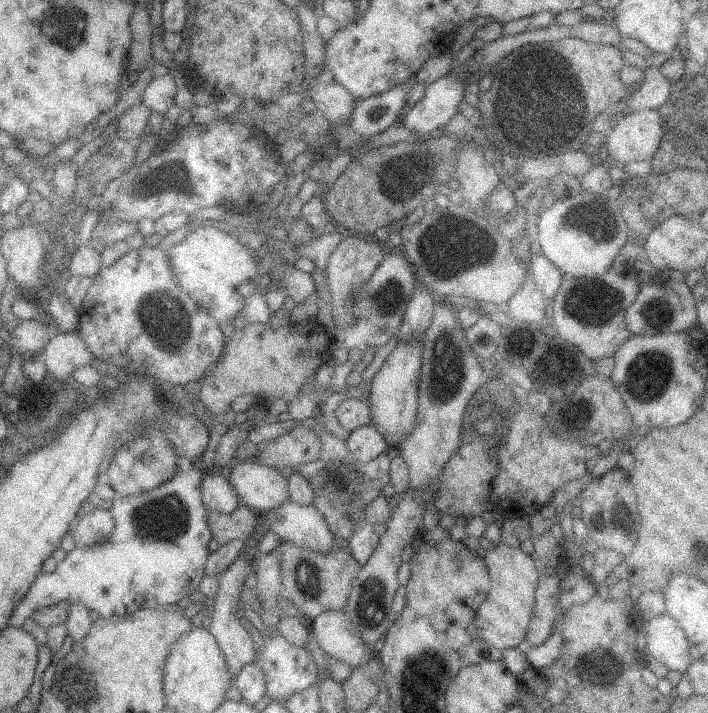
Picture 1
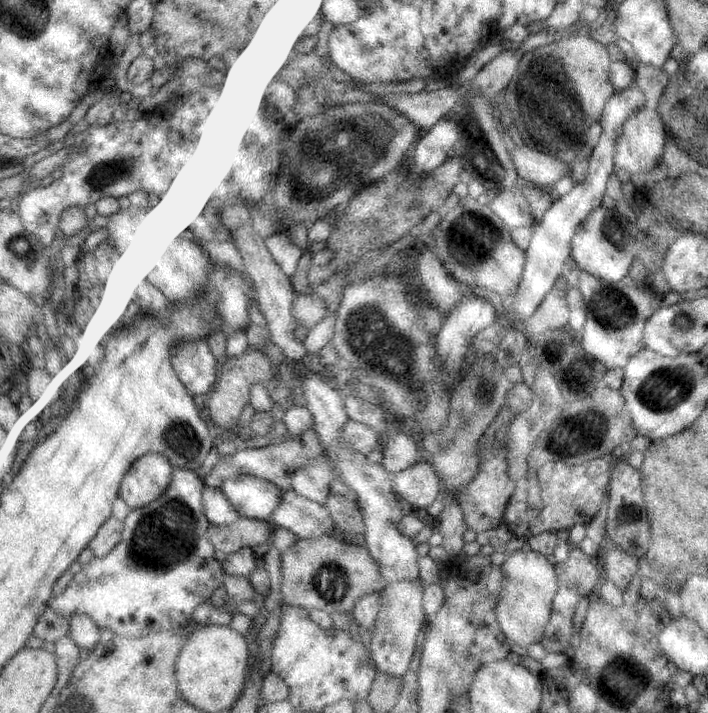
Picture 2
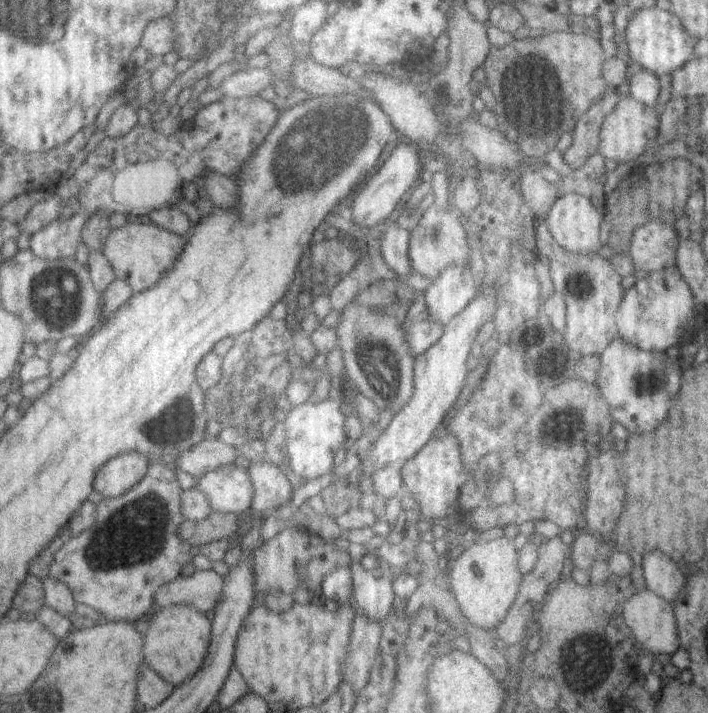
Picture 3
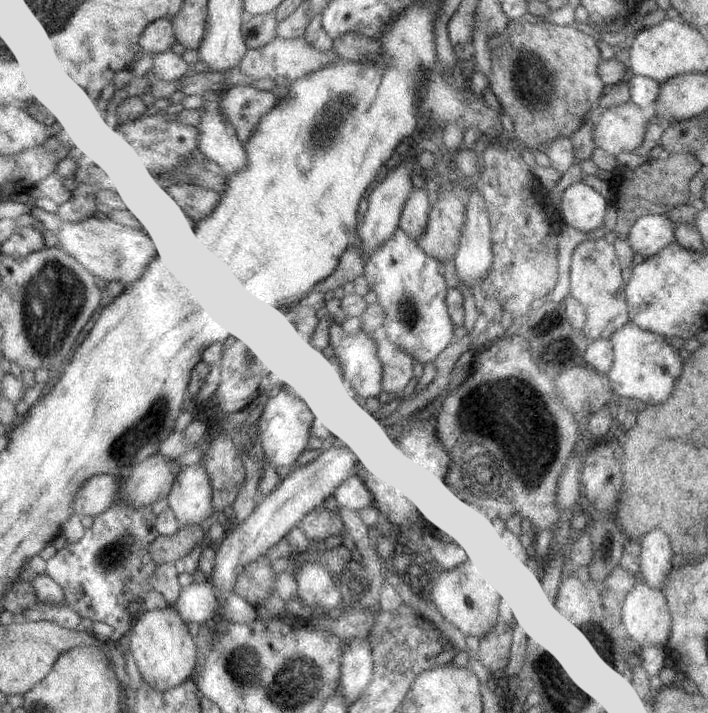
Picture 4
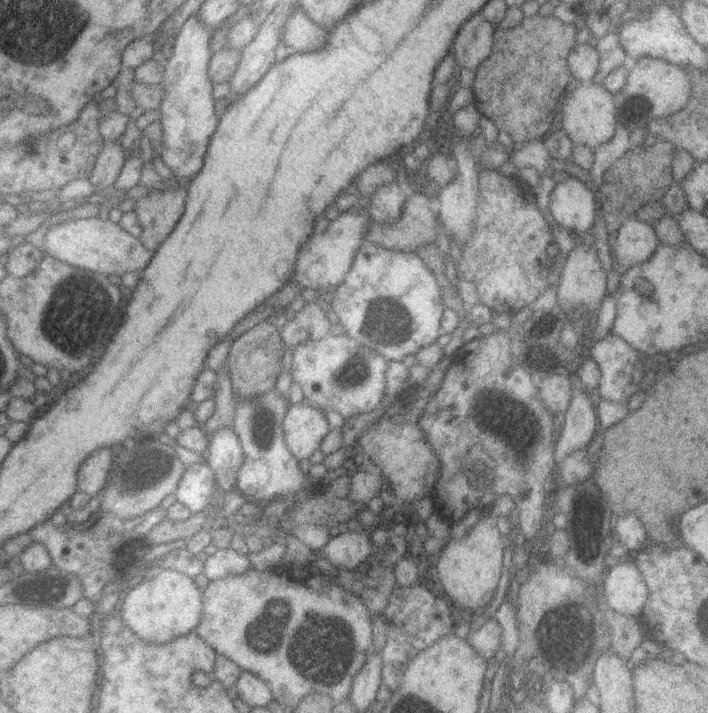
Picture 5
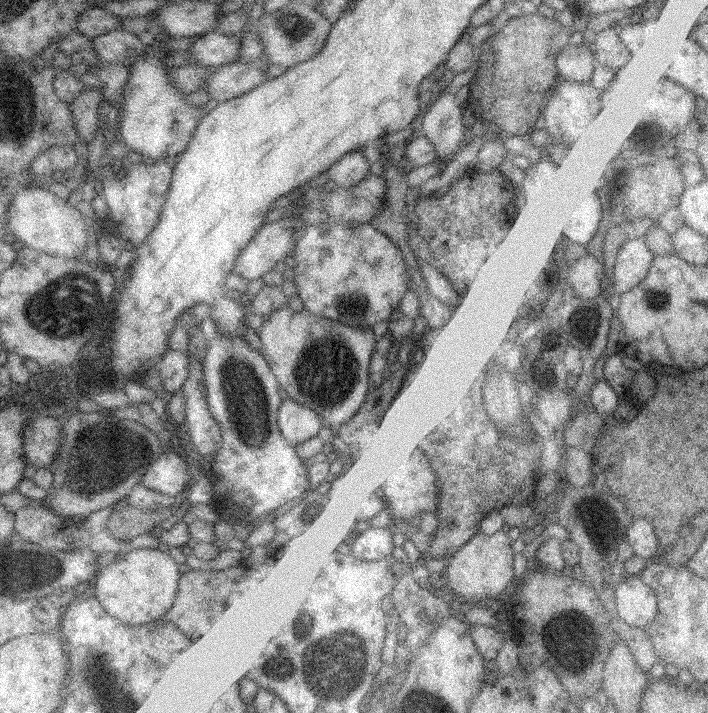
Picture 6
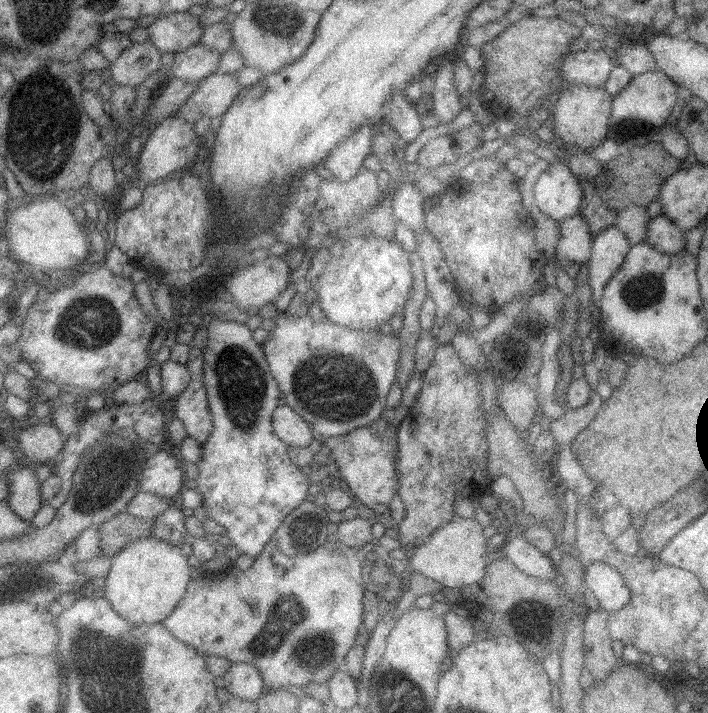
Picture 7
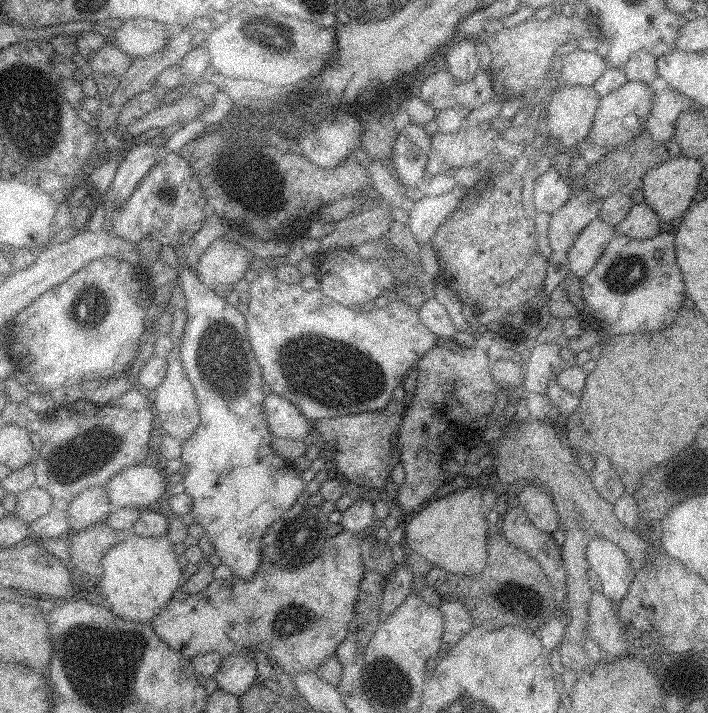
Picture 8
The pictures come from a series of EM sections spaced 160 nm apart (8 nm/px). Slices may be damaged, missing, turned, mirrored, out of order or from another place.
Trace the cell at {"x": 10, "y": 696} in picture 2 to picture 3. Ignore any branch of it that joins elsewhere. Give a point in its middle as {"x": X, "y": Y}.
{"x": 18, "y": 655}

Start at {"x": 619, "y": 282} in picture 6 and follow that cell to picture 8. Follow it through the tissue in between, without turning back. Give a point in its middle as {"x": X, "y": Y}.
{"x": 590, "y": 242}

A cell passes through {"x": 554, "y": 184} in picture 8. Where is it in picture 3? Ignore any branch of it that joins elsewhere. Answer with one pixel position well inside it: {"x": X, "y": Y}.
{"x": 573, "y": 222}

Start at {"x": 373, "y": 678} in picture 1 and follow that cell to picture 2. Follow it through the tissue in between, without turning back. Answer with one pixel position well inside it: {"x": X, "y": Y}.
{"x": 384, "y": 695}

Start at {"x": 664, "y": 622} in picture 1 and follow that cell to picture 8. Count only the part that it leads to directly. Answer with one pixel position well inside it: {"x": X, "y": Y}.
{"x": 613, "y": 568}

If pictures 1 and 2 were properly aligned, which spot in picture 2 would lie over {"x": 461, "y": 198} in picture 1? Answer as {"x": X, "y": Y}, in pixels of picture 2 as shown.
{"x": 488, "y": 200}

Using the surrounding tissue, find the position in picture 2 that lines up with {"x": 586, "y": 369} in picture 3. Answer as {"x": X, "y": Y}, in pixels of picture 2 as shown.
{"x": 605, "y": 380}

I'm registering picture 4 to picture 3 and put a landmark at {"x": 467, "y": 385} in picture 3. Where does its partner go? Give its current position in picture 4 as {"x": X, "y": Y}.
{"x": 473, "y": 380}

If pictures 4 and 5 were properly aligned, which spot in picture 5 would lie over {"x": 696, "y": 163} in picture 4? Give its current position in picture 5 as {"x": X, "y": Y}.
{"x": 685, "y": 157}

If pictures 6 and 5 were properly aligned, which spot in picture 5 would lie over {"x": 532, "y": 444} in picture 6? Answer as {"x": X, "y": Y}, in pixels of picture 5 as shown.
{"x": 515, "y": 421}

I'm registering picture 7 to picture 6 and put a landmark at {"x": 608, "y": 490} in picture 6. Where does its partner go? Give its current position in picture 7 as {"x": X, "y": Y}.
{"x": 587, "y": 484}

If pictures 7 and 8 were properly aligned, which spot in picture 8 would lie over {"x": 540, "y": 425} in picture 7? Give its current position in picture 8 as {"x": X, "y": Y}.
{"x": 540, "y": 399}

